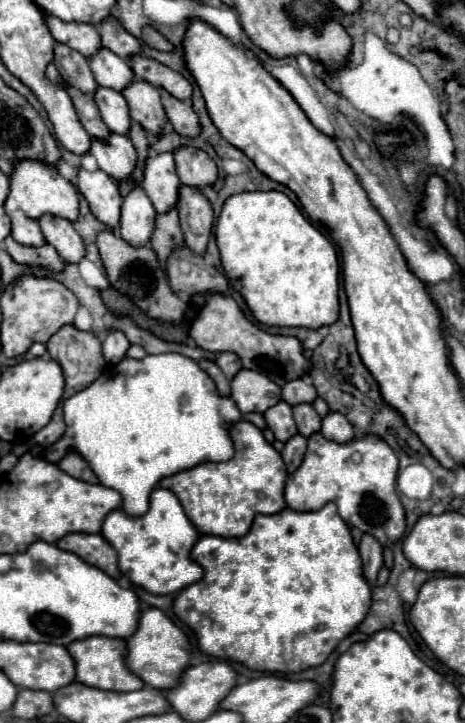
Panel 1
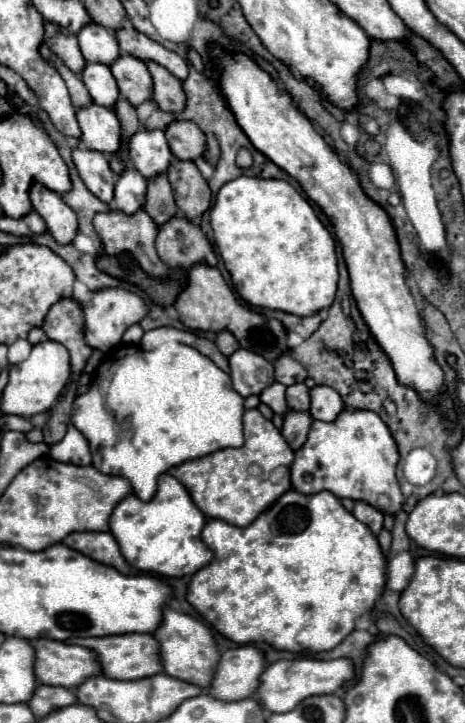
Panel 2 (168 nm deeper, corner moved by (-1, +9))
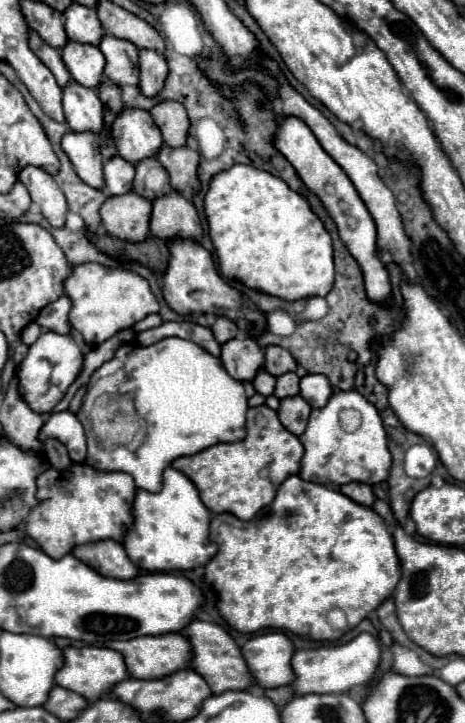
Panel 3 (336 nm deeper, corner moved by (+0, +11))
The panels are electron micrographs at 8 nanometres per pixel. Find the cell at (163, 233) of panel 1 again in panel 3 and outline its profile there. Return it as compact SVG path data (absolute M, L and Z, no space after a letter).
M147 157L135 165L133 191L151 201L155 197L161 197L173 191L169 185L169 175L165 173L165 167L155 157Z

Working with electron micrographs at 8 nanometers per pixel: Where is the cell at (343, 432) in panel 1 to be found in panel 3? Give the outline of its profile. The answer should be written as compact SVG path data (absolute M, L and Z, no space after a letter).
M309 373L309 375L301 377L301 385L299 385L299 387L301 387L299 395L301 395L313 409L323 407L323 405L329 401L331 393L333 393L333 389L331 389L331 385L329 385L329 379L327 379L325 375L319 375L319 373Z

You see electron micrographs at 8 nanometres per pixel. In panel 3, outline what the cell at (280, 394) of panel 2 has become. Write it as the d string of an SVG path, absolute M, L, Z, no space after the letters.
M259 369L255 379L253 379L253 387L257 389L257 393L261 395L273 395L273 389L275 389L275 377L269 375L265 369Z

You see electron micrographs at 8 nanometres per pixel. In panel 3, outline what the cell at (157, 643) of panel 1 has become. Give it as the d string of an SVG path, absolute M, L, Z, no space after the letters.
M191 621L191 625L185 629L187 637L193 643L193 661L191 667L205 677L209 683L211 691L215 695L221 695L223 691L247 691L257 685L253 673L249 671L241 647L233 641L233 637L217 623L207 623L207 621Z

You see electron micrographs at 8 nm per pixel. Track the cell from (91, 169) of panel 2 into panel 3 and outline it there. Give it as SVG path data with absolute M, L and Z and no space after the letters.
M69 131L61 139L61 147L71 159L77 175L95 189L103 189L103 157L99 153L99 141L93 133Z

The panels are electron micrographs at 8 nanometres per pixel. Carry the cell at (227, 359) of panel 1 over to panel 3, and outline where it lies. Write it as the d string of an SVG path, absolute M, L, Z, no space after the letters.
M217 317L215 323L213 323L213 327L211 327L211 331L213 331L215 339L217 339L221 345L223 345L225 341L229 341L229 339L233 339L233 337L239 335L237 325L235 325L233 321L229 321L227 317Z

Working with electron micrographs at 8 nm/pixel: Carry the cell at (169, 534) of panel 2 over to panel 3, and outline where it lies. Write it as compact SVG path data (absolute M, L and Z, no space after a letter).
M167 467L163 473L163 489L159 493L137 491L133 503L133 523L125 533L125 551L129 559L143 571L187 571L207 565L217 553L217 547L209 541L211 511L199 497L193 481Z

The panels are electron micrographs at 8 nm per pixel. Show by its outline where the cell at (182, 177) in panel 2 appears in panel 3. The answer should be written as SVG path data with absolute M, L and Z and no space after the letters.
M163 145L157 151L157 161L167 169L171 177L171 187L175 191L197 191L199 179L197 179L197 167L201 161L201 155L193 149L185 147L169 147Z

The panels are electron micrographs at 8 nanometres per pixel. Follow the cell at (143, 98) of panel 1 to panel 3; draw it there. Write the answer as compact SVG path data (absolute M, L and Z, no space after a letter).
M103 35L99 43L101 53L105 55L105 77L115 85L137 85L137 47L113 35Z

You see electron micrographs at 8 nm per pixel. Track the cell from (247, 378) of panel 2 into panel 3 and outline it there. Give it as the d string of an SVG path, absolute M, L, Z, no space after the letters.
M249 337L229 339L221 345L221 361L225 371L237 381L251 381L263 365L263 349Z

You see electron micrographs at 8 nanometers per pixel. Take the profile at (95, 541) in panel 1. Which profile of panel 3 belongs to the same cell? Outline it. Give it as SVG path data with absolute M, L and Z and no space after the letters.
M99 541L83 547L75 547L73 555L101 573L103 577L129 581L139 575L137 565L127 557L125 547L117 541Z

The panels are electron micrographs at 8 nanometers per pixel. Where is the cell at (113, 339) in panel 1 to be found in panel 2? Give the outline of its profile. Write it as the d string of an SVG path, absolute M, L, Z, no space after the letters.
M106 289L106 291L98 291L92 293L92 307L84 307L84 317L86 317L86 343L92 349L98 349L102 353L110 351L112 347L116 347L122 341L124 331L134 325L140 323L140 319L146 315L146 305L144 301L124 289Z

